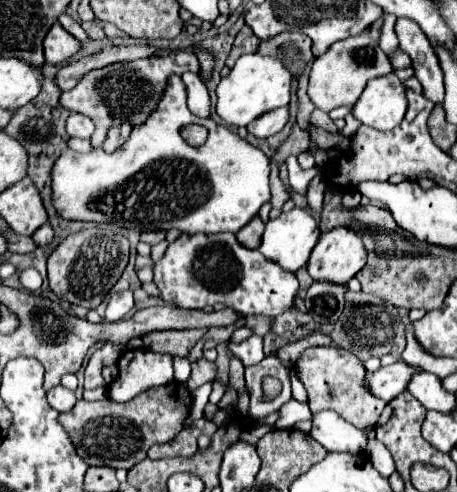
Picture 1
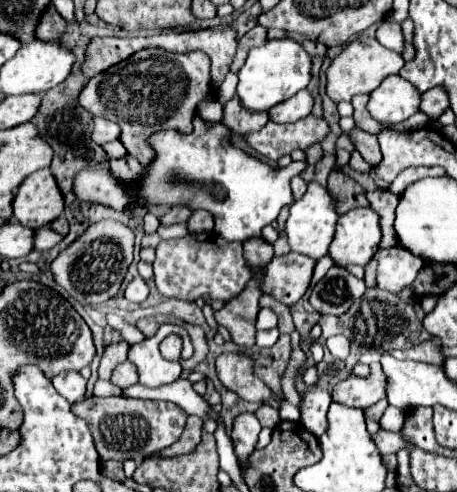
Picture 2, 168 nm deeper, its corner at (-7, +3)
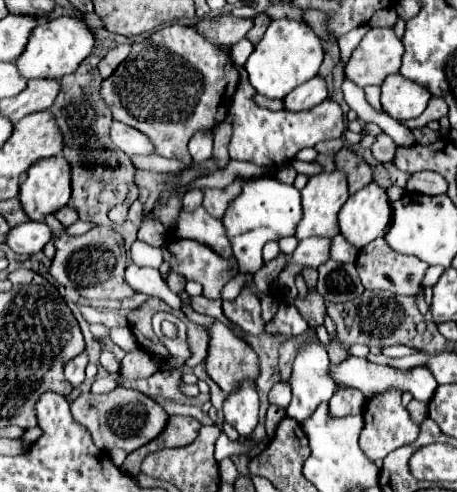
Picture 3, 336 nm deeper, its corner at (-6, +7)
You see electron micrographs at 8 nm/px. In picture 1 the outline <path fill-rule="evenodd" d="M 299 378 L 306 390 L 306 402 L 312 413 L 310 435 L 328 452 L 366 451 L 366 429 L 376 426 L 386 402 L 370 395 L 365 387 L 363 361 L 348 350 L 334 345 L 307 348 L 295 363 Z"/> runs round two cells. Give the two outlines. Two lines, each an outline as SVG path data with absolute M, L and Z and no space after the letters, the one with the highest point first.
M332 344L307 348L299 356L295 367L306 390L305 400L311 413L334 410L361 431L376 426L386 402L367 391L364 385L367 369L364 368L362 360L358 360L348 350L336 348Z
M334 410L312 413L310 435L328 452L356 454L367 447L366 431L358 430Z

